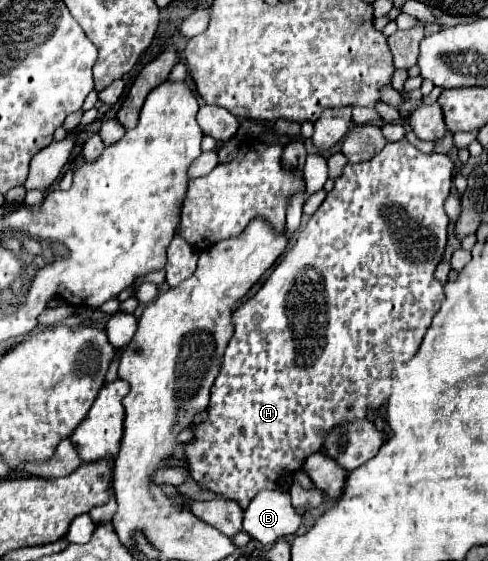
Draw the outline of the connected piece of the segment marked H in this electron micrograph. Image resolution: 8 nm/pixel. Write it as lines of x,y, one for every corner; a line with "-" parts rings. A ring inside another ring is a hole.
406,137
400,141
388,141
386,147
372,157
370,161
362,163
348,163
342,169
342,175
336,179
334,189
326,195
324,203
318,207
318,211
310,217
308,225
298,235
296,243
290,251
284,253
280,263
274,267
272,275
266,279
266,283
260,287
260,291
248,299
244,305
240,305
234,311
234,337
228,343
228,349
222,359
220,375
216,377
212,391
210,391
210,405
208,405
208,421
194,427
196,441
186,443
186,459
190,463
190,475
196,483
202,487
224,495
228,499
234,499
240,503
240,507
248,505
248,501
262,489
278,489
282,483
278,481
280,471
286,469
290,473
298,471
302,467
302,459
312,455
314,451
322,449
322,437
332,425
338,425
340,421
352,421
352,419
364,419
372,409
380,409
386,405
388,399
388,373
382,371
382,367
388,367
392,363
408,361
416,349
420,347
420,341
426,333
428,323
440,309
444,301
444,285
434,277
434,271
438,263
442,261
446,241
448,241
448,215
444,211
444,201
450,195
452,187
452,175
454,175
454,161
450,155
442,153
422,153
414,145
408,143
-
310,267
314,267
322,277
310,277

